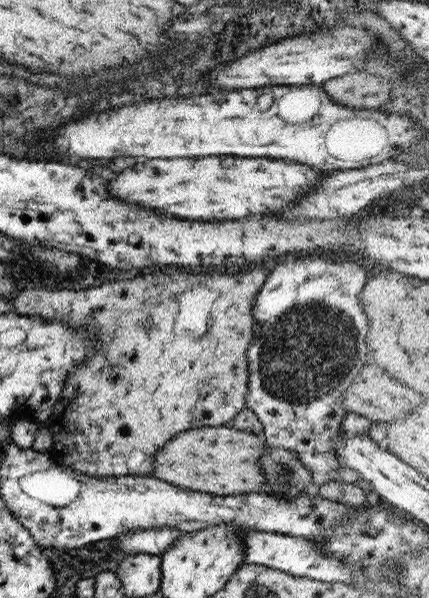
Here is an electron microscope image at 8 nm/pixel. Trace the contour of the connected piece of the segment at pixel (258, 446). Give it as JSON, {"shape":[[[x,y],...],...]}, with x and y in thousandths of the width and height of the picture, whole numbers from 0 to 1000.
{"shape":[[[534,711],[524,716],[445,716],[415,722],[371,749],[361,759],[361,779],[347,796],[478,826],[524,829],[594,824],[615,808],[611,783],[599,776],[599,768],[618,758],[618,749],[611,731],[557,717],[543,719]]]}

